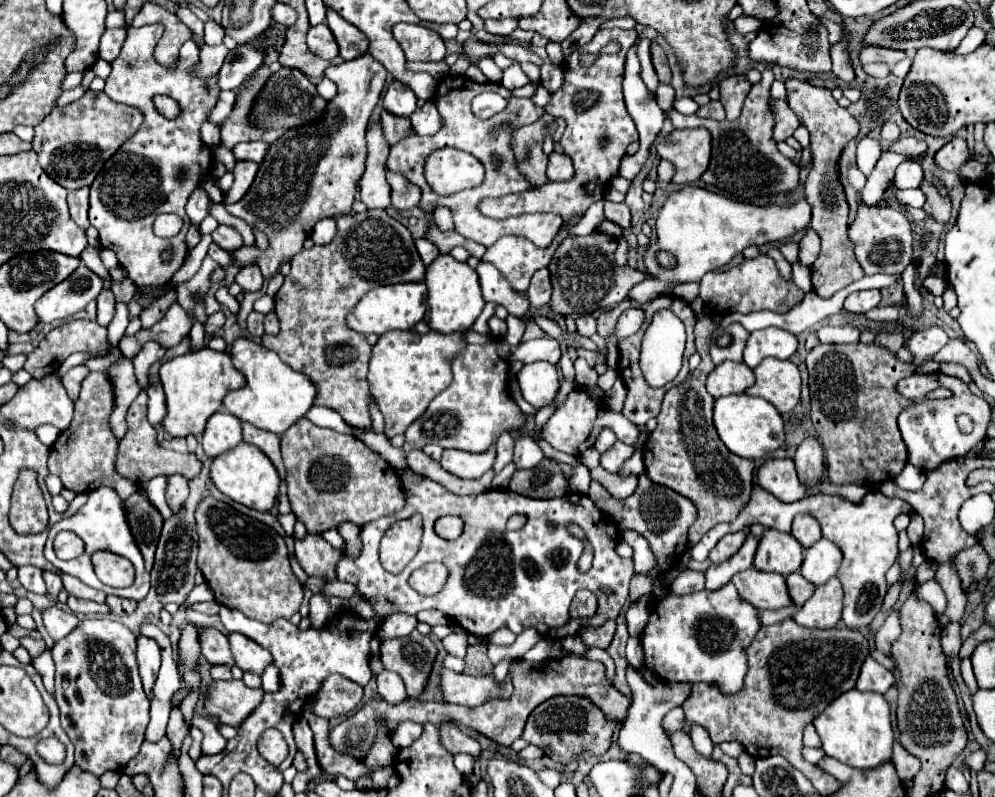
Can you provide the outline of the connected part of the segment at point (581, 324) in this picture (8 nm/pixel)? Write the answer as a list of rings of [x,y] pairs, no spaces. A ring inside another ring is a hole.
[[[580,315],[576,317],[576,327],[582,337],[592,337],[596,333],[596,319],[590,315]]]

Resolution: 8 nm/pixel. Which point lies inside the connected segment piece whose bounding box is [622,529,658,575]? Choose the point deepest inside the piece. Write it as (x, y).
(644, 561)

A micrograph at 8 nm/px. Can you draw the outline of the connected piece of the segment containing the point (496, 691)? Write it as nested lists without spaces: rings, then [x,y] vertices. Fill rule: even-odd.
[[[440,669],[440,691],[444,701],[476,707],[478,703],[486,703],[488,699],[508,699],[513,691],[512,677],[508,673],[506,681],[501,687],[496,685],[492,675],[470,677],[462,673],[454,673],[452,669]]]

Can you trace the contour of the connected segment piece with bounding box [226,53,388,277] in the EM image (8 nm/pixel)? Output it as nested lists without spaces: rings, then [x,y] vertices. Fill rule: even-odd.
[[[364,53],[364,57],[328,67],[324,77],[338,85],[338,95],[328,103],[320,123],[286,131],[282,139],[272,143],[268,157],[262,161],[256,181],[252,183],[252,189],[238,203],[226,205],[228,213],[248,221],[252,227],[258,227],[268,235],[270,245],[266,251],[260,251],[256,245],[242,245],[236,249],[236,253],[232,253],[240,267],[256,261],[264,277],[274,275],[280,263],[304,249],[302,243],[312,233],[316,221],[352,211],[356,187],[364,175],[364,129],[382,97],[388,71],[370,53]]]

